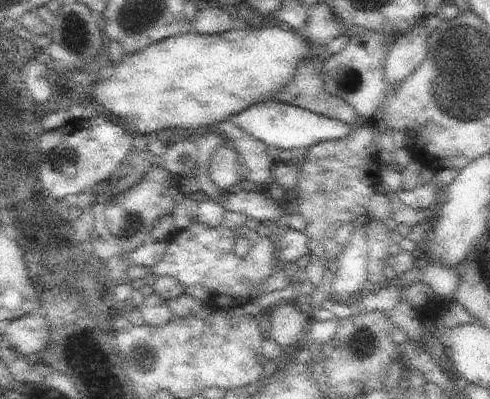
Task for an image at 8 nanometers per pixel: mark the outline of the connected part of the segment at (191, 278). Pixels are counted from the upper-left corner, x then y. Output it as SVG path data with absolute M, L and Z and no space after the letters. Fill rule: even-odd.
M195 222L175 233L164 258L151 268L151 274L176 278L184 287L184 294L210 305L215 311L251 303L250 297L262 291L262 283L266 283L266 279L280 267L276 238L262 237L256 229L248 228L246 224L240 229L224 226L213 229ZM236 237L246 238L250 242L250 251L242 259L235 253Z

